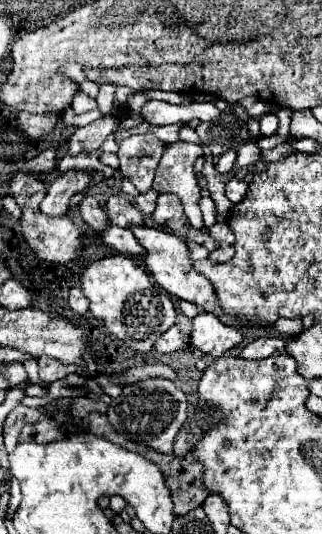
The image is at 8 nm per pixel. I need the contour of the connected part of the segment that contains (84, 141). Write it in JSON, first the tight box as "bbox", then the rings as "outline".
{"bbox":[68,115,118,155],"outline":[[[110,115],[104,119],[96,119],[86,127],[80,127],[70,143],[68,143],[68,151],[70,155],[86,155],[88,149],[100,149],[100,145],[106,141],[106,137],[110,133],[114,133],[114,129],[118,127],[118,117]]]}

